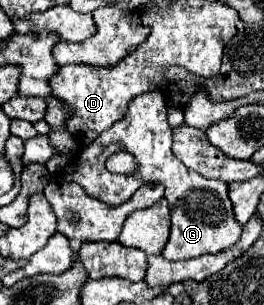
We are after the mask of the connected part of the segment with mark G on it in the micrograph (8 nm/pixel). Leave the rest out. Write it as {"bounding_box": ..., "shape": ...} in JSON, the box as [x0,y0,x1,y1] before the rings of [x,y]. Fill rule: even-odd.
{"bounding_box":[63,91,243,261],"shape":[[[161,91],[137,95],[129,103],[125,117],[115,121],[111,129],[103,131],[89,147],[83,147],[75,161],[63,169],[63,175],[109,207],[125,203],[143,183],[161,183],[165,187],[165,199],[171,207],[171,237],[163,249],[163,257],[169,261],[185,261],[227,249],[239,241],[243,231],[243,225],[235,219],[233,213],[233,203],[227,195],[227,183],[205,179],[199,173],[189,171],[171,153],[171,127]],[[117,151],[129,151],[135,155],[139,171],[133,175],[109,173],[105,169],[105,159]]]}

